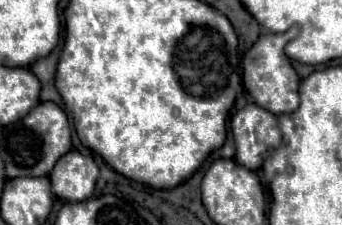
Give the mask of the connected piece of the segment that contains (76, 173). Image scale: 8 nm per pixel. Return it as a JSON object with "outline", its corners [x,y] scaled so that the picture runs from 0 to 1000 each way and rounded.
{"outline":[[[219,662],[190,680],[167,716],[161,751],[143,778],[155,858],[196,893],[260,884],[278,840],[284,787],[289,787],[289,742],[278,733],[272,698],[237,689]]]}

